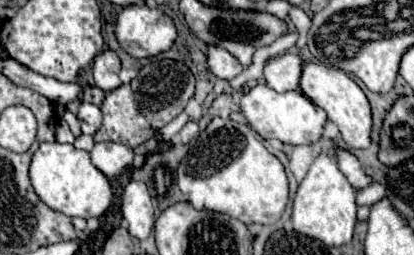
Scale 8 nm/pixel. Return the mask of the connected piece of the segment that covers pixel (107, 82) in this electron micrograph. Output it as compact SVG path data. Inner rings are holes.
M111 49L101 51L95 57L95 63L93 63L95 85L99 89L103 89L105 93L109 93L109 91L113 91L113 89L117 89L121 85L119 71L121 71L121 61L119 61L119 57Z

